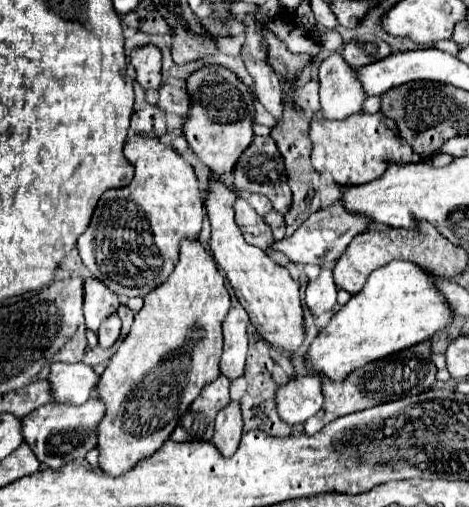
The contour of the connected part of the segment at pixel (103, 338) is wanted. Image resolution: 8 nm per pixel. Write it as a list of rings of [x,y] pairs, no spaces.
[[[113,314],[111,318],[107,318],[99,330],[97,330],[97,336],[99,336],[99,346],[101,348],[111,348],[115,344],[115,340],[119,338],[119,330],[121,330],[121,320],[117,314]]]

